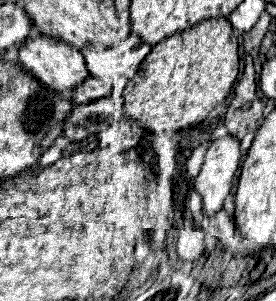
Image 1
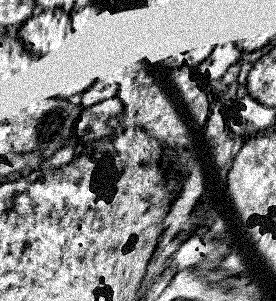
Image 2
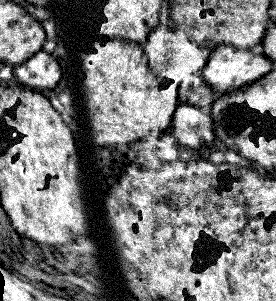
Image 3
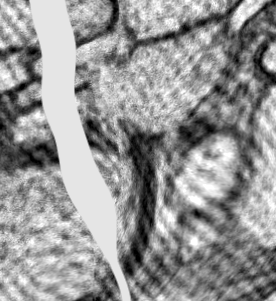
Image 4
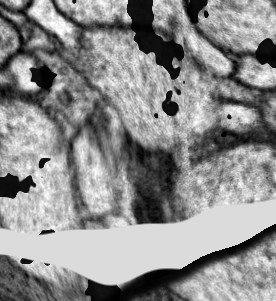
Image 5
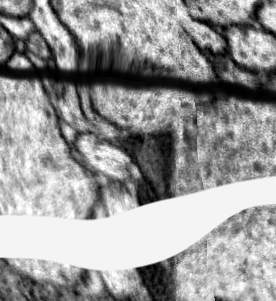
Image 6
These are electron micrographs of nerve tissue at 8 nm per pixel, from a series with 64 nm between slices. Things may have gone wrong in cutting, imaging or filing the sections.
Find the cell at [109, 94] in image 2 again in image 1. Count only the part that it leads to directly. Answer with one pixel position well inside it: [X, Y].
[93, 90]

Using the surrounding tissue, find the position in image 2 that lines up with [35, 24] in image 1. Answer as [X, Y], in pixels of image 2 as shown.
[41, 1]

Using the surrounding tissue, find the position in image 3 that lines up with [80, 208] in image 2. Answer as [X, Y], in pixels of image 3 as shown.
[202, 208]

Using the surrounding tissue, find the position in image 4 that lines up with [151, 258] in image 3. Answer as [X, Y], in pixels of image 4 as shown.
[94, 259]

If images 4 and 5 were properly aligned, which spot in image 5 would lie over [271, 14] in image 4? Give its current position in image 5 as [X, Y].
[29, 31]

